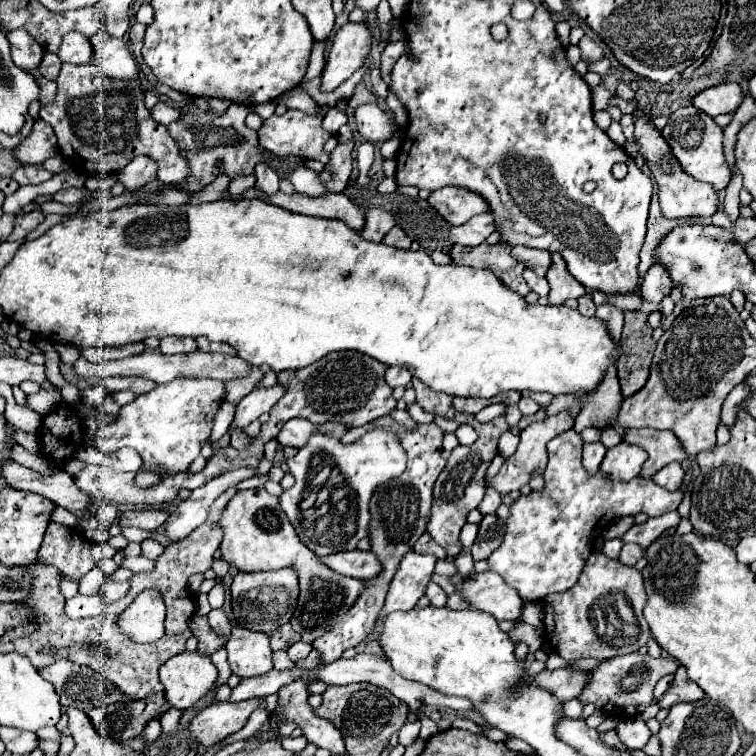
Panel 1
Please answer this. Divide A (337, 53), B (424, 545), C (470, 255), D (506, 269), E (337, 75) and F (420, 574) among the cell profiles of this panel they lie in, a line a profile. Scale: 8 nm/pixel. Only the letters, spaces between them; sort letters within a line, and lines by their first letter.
A E
B
C D
F

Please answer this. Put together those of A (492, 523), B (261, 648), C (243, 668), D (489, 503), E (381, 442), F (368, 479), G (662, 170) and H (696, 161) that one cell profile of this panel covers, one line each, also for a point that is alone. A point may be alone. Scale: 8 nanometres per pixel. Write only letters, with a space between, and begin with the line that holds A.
A
B C
D
E F
G
H

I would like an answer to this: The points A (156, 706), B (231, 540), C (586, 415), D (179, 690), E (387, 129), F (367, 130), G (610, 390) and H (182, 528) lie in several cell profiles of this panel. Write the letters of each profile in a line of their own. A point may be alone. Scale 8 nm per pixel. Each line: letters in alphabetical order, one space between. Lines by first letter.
A
B
C G
D
E F
H

